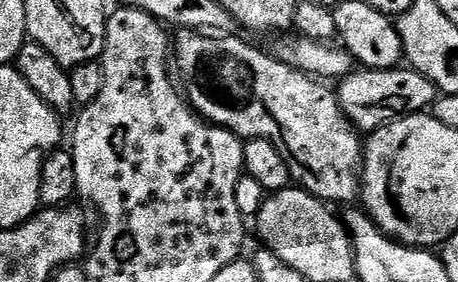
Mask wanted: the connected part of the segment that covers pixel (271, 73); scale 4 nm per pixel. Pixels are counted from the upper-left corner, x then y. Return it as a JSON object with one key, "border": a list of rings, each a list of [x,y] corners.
{"border":[[[182,30],[176,35],[175,66],[187,91],[189,105],[206,122],[229,130],[242,140],[262,138],[275,144],[283,160],[287,160],[290,179],[322,202],[356,203],[353,201],[356,198],[358,201],[363,194],[363,138],[357,127],[346,118],[336,93],[328,90],[324,81],[288,66],[280,57],[273,55],[272,58],[241,38],[229,37],[233,36],[210,36],[196,30]]]}

